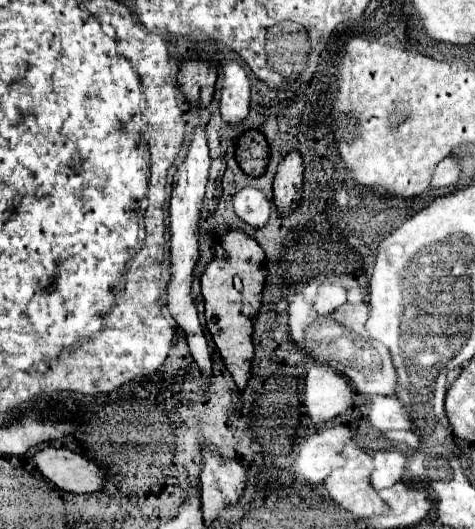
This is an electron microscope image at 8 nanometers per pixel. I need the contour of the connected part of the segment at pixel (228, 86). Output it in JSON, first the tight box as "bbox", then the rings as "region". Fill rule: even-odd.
{"bbox":[221,61,249,125],"region":[[[233,61],[223,65],[223,91],[221,91],[221,117],[229,125],[241,123],[249,115],[249,77],[245,69]]]}

